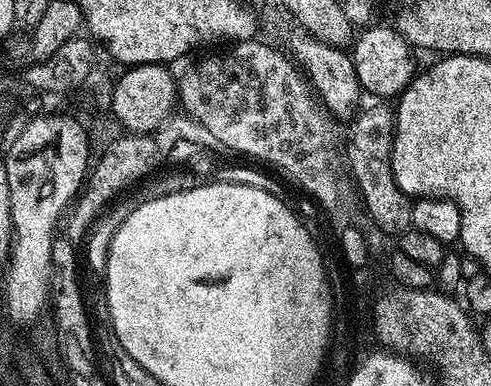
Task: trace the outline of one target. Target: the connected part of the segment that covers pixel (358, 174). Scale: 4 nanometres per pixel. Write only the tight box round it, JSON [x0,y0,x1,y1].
[345,104,414,236]

